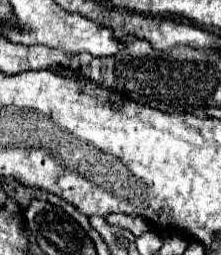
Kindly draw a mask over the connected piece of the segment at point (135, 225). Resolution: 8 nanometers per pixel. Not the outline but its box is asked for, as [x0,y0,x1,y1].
[106,214,150,236]

